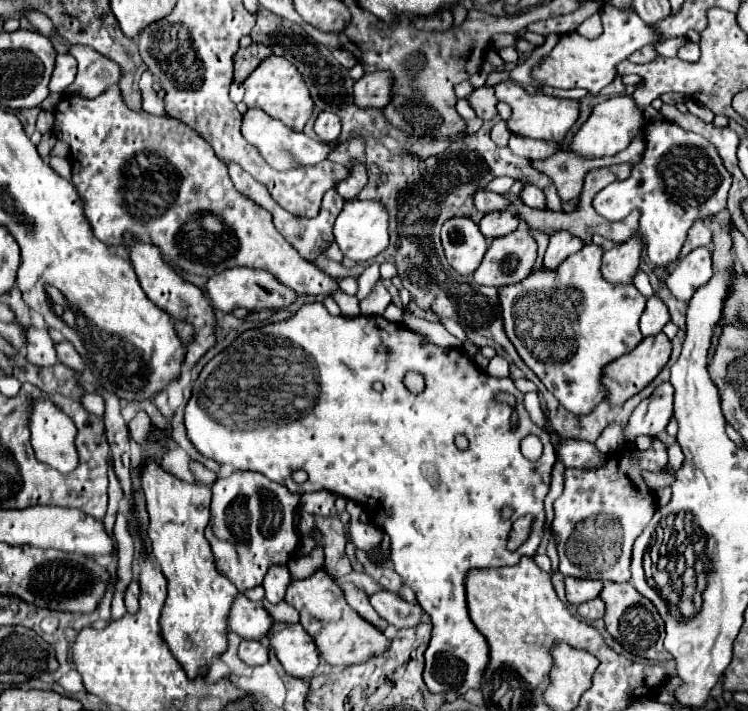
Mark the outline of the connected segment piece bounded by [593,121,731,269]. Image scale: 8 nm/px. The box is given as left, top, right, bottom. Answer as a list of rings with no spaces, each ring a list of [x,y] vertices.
[[[665,121],[659,125],[647,125],[645,127],[645,143],[647,143],[647,149],[645,149],[643,161],[639,161],[633,167],[633,171],[627,179],[615,181],[615,183],[607,185],[605,189],[601,189],[593,199],[593,207],[599,215],[603,215],[609,221],[619,221],[621,215],[629,215],[633,209],[639,209],[641,211],[639,233],[645,237],[647,257],[651,259],[651,263],[655,267],[667,269],[677,261],[681,247],[685,243],[687,229],[693,225],[693,221],[709,219],[715,213],[725,209],[727,193],[731,187],[731,175],[723,167],[717,149],[705,137],[701,137],[697,133],[689,133],[675,123]]]

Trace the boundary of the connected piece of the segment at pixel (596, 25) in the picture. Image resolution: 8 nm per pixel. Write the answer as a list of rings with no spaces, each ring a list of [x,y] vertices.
[[[593,15],[593,17],[589,17],[587,21],[583,21],[583,23],[579,25],[579,33],[581,33],[583,37],[589,37],[589,39],[599,37],[601,31],[603,31],[603,27],[601,27],[601,17],[599,17],[599,15]]]

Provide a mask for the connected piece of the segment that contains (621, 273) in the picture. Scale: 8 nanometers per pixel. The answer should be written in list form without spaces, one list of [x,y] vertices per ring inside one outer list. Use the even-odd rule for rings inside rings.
[[[633,233],[633,237],[629,237],[625,243],[615,245],[613,249],[603,253],[603,275],[607,277],[607,281],[611,283],[631,283],[641,255],[643,255],[645,243],[641,241],[639,233]]]

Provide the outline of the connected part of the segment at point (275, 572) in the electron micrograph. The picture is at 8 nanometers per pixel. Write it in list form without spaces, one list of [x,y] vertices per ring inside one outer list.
[[[273,565],[265,579],[263,579],[263,587],[265,587],[265,599],[269,599],[271,603],[279,603],[285,597],[285,589],[291,581],[289,569],[285,565]]]

